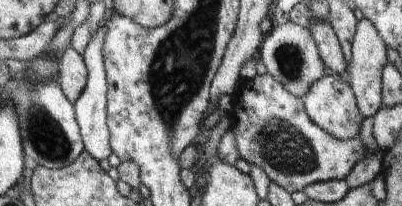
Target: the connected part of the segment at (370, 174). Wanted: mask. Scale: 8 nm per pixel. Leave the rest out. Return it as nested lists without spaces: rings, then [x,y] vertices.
[[[364,118],[358,136],[364,139],[365,157],[357,161],[345,179],[351,189],[369,184],[382,173],[383,166],[384,151],[377,146],[375,137],[373,137],[373,118]]]

